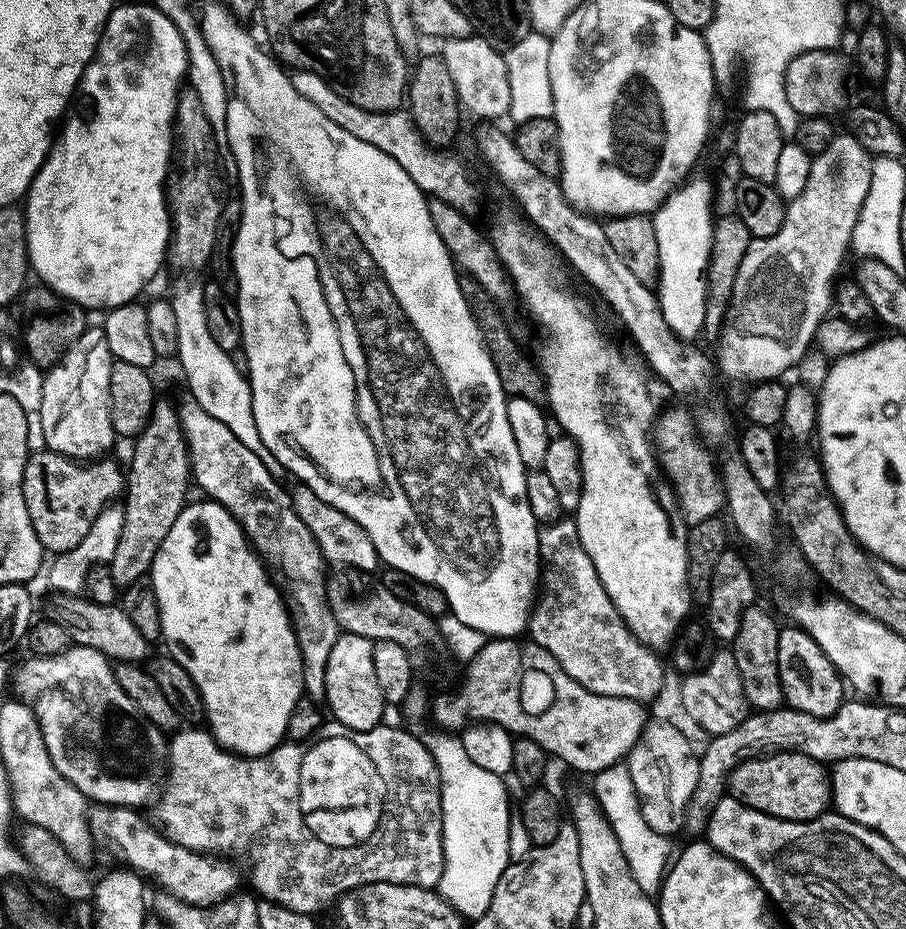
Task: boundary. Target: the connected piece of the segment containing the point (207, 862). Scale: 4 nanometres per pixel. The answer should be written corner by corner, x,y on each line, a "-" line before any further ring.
96,806
90,812
90,827
99,839
101,836
106,843
116,847
117,854
128,863
124,864
129,869
148,880
157,880
164,887
163,891
177,900
184,900
187,904
216,906
237,891
235,888
240,884
240,872
228,861
231,859
183,848
140,812
143,811
132,806

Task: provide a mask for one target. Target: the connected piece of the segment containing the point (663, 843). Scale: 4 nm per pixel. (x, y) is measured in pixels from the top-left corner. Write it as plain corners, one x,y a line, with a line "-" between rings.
623,763
595,773
594,780
596,780
594,795
617,838
618,846
622,848
622,854
628,863
628,870
634,882
638,882
638,886
644,892
659,893
660,885
664,883
666,869
670,864
669,837
660,836
654,830
650,830
650,826
640,813
640,799
636,795
630,774

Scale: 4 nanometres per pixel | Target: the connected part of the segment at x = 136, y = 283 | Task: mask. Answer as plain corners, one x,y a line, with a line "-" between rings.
148,2
148,4
120,4
117,3
112,9
112,13
108,16
108,21
104,23
104,31
100,34
100,40
96,44
96,53
92,55
92,61
86,66
86,70
82,74
80,79
80,87
78,89
78,101
80,100
80,109
73,114
69,115
67,119
63,121
64,133
59,133
58,139
51,145
50,151
44,158
43,164
40,165
40,169
36,171
36,176
32,180
32,185
28,187
26,193
26,215
28,218
28,262
33,273
36,272
41,276
43,283
47,287
55,290
59,296
63,296
66,300
71,300
73,304
79,304
81,308
85,310
91,310
91,308
101,308
101,310
107,310
109,308
117,308
123,304
131,304
137,299
136,296
152,279
156,276
156,271
160,268
160,263
163,262
164,256
166,260
166,253
170,248
170,241
172,239
172,218
169,211
168,201
166,199
166,181
169,179
170,171
168,172
168,163
173,163
174,160
174,125
176,122
176,110
178,105
178,97
181,95
182,87
185,83
188,74
188,50
184,45
184,38
179,30
176,28
176,24
166,13
161,12
156,7
155,3

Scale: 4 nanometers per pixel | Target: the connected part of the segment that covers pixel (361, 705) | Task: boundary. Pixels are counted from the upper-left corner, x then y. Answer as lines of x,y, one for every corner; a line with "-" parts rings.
341,631
340,637
334,642
334,650
330,654
330,662
326,664
326,678
324,679
323,699
325,701
328,700
328,704
326,703
327,711
330,713
331,719
335,721
335,723
346,726
350,730
358,730
359,732
369,732
371,728
381,727
383,720
380,719
383,718
384,711
386,711
386,705
384,699
382,698
382,686
378,686
378,678
374,674
374,650
372,649
372,645
373,641
367,640
366,637
362,637
359,634

